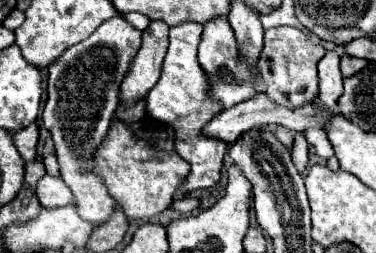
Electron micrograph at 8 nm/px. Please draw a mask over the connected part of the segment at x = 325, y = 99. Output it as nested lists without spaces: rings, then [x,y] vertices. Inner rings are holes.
[[[328,51],[322,61],[318,63],[320,73],[320,91],[318,99],[328,109],[336,109],[338,99],[342,95],[342,73],[340,73],[340,55],[334,51]]]

